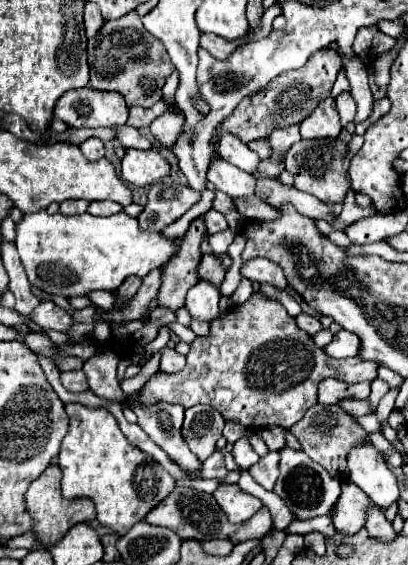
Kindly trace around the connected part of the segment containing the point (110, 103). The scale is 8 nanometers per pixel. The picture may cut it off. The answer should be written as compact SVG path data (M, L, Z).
M90 86L78 88L78 90L68 90L64 92L56 106L54 106L54 118L66 122L70 128L112 128L112 126L122 126L128 118L128 106L124 98L118 92L100 92Z

